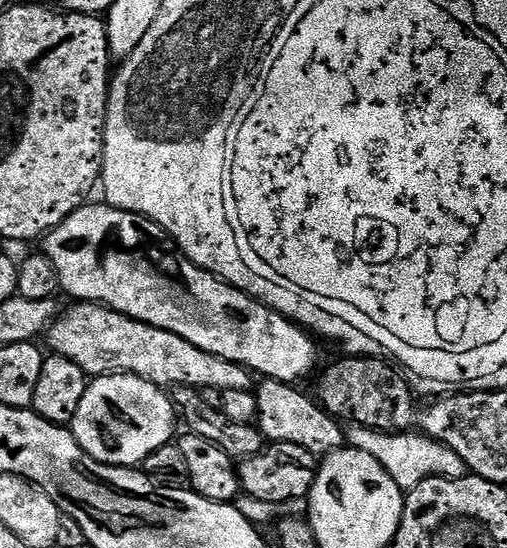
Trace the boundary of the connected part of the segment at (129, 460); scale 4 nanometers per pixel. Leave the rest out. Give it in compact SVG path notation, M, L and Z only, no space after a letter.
M107 373L104 377L92 378L83 391L83 400L79 402L79 411L75 411L71 432L83 451L99 463L137 467L147 459L147 455L151 455L151 451L159 451L159 447L174 440L173 421L175 422L173 402L162 386L152 385L147 379L136 377L134 373Z

